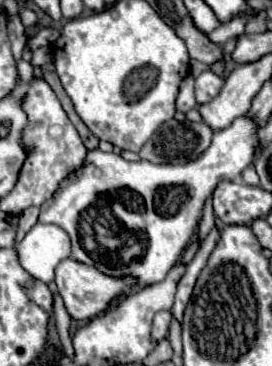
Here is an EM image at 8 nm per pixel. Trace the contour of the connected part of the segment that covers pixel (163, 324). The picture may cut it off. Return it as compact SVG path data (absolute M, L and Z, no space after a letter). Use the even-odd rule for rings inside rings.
M159 311L153 319L153 339L165 339L171 323L171 313L169 311Z

